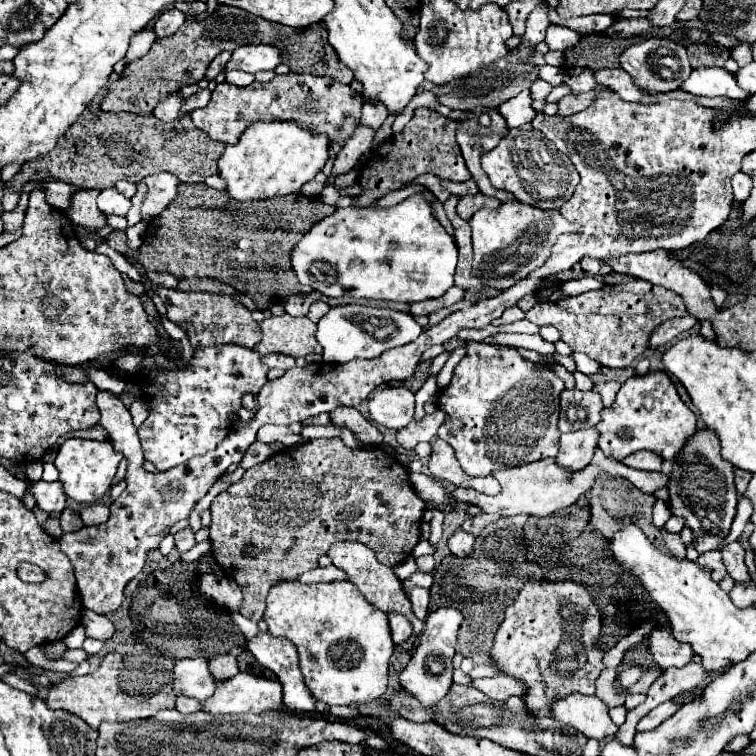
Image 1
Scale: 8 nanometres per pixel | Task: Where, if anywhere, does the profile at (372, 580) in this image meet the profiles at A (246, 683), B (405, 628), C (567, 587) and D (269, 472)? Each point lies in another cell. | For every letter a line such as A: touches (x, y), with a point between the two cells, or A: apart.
A: apart
B: touches (405, 617)
C: apart
D: touches (365, 545)

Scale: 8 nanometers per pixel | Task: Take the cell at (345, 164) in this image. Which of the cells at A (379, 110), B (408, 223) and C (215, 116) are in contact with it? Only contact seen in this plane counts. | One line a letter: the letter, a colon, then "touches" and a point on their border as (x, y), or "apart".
A: touches (367, 126)
B: apart
C: touches (352, 133)

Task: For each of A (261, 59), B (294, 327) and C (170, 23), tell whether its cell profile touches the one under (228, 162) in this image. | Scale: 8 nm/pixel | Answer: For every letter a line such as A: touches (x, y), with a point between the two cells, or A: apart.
A: apart
B: apart
C: apart

